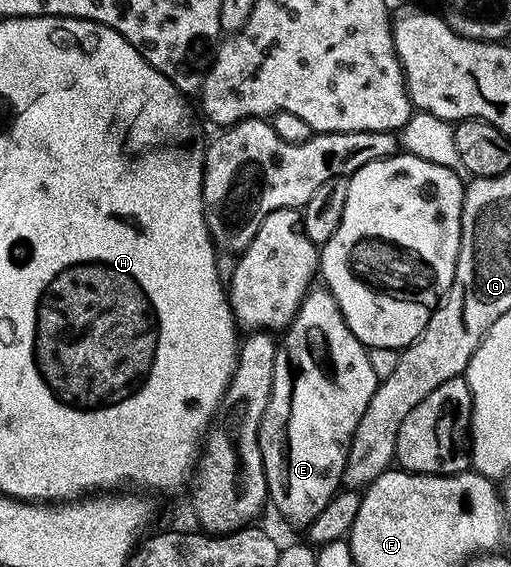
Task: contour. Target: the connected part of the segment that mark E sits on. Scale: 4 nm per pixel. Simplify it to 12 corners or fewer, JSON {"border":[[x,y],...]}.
{"border":[[324,286],[276,347],[268,503],[308,526],[379,381]]}

